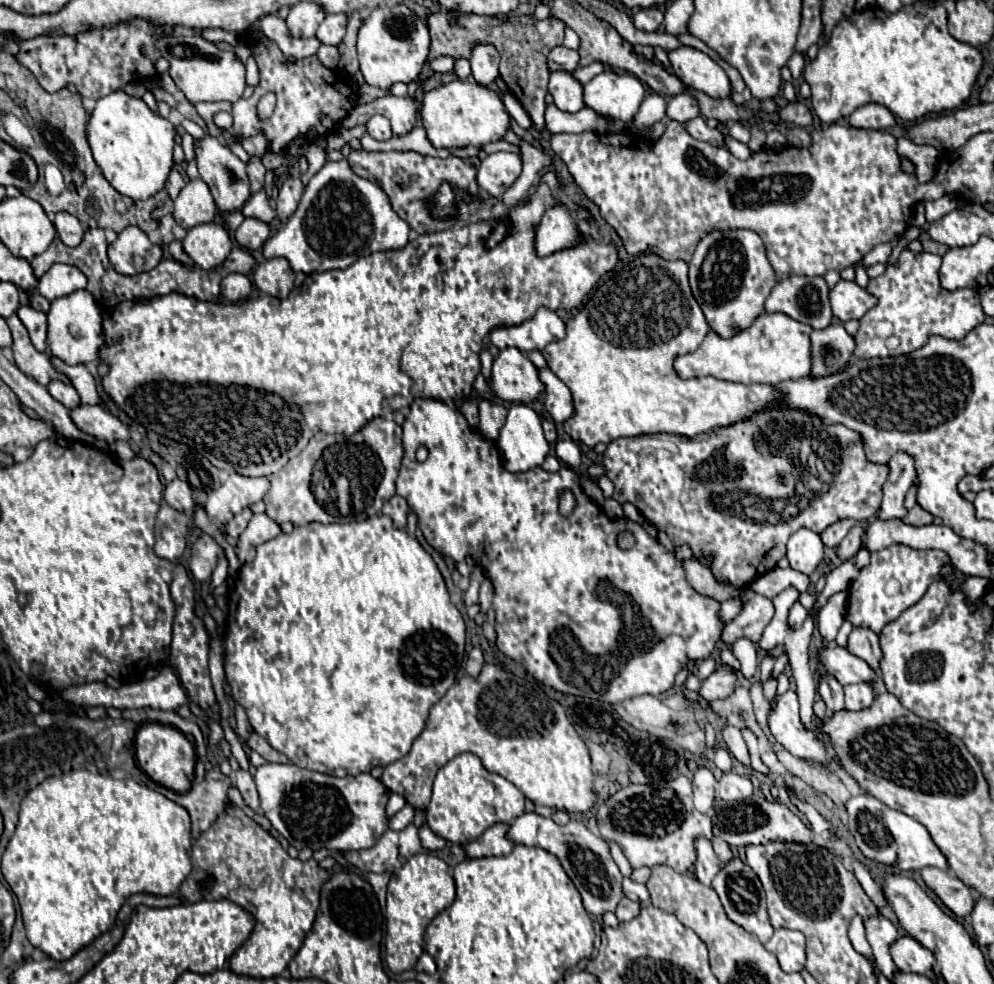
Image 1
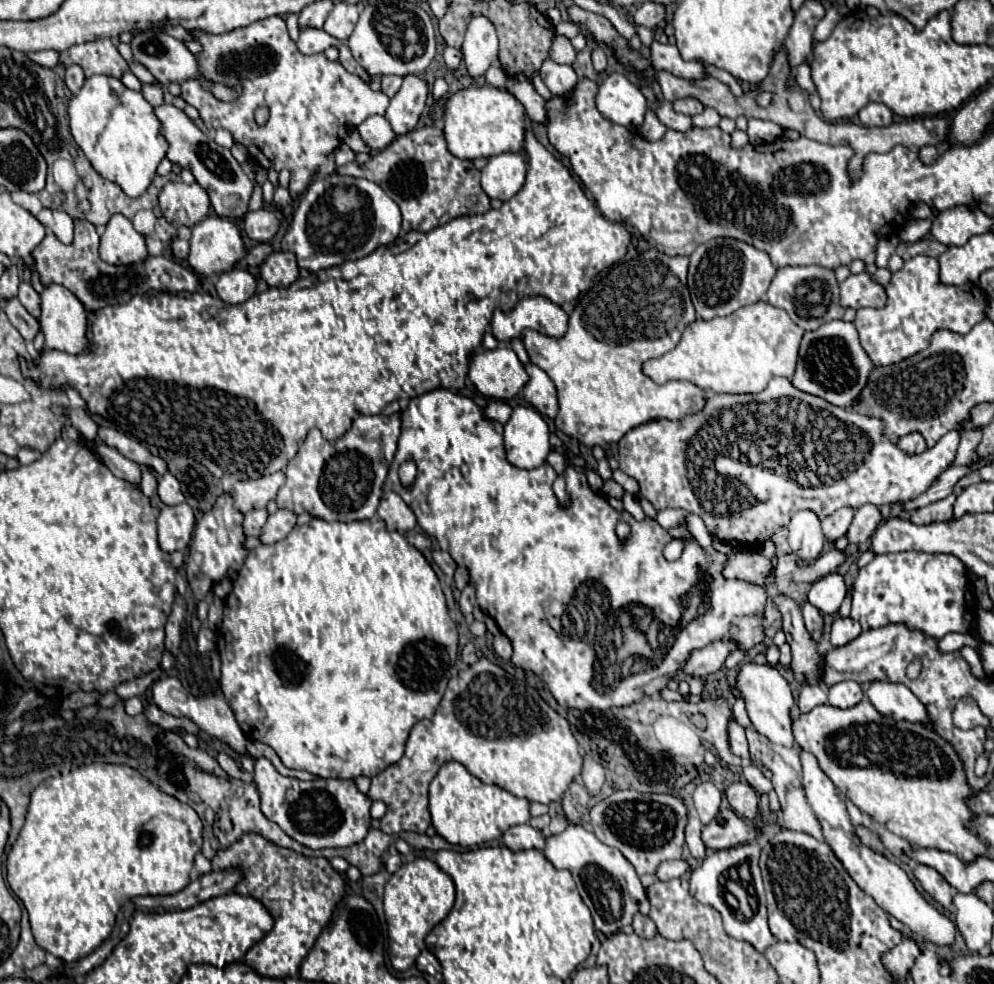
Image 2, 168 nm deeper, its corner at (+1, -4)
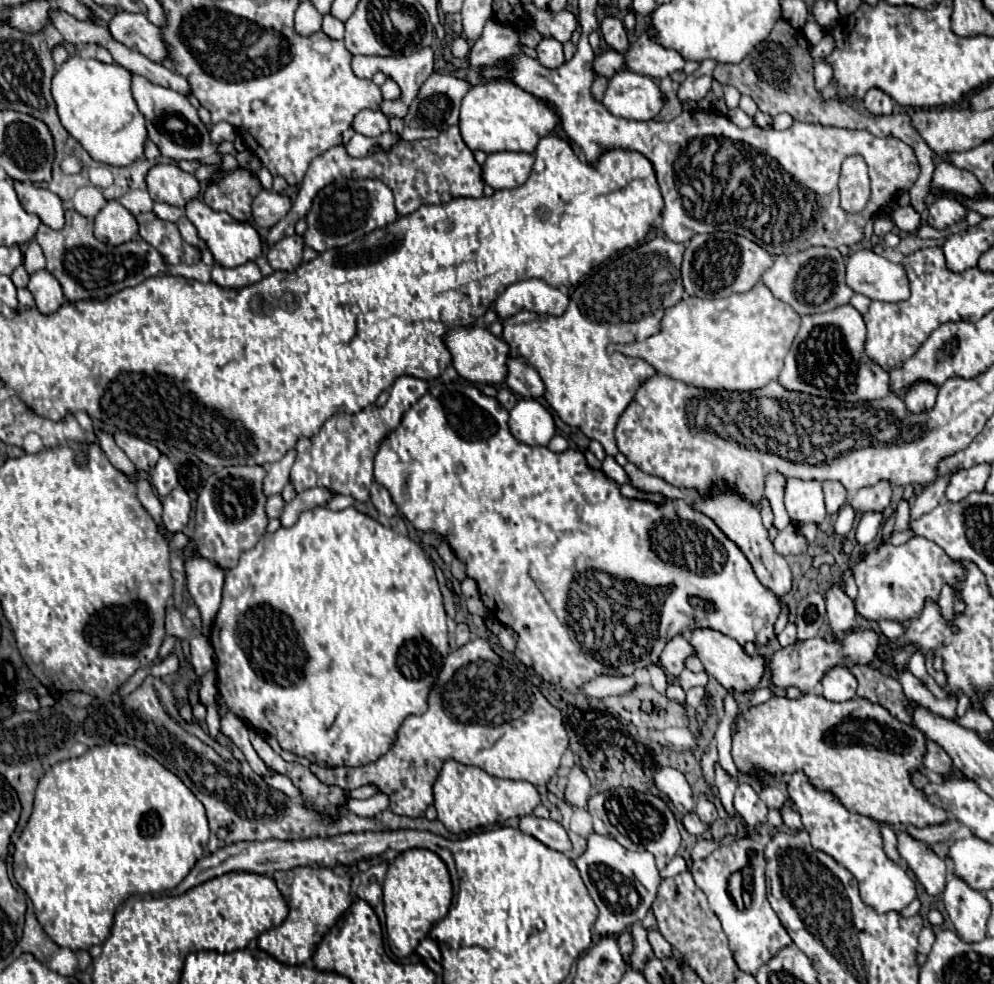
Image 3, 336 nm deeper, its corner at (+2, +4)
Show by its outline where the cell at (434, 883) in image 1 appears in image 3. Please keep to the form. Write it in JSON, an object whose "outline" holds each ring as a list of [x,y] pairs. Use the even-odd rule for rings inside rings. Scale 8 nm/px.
{"outline":[[[412,848],[396,856],[390,864],[384,880],[384,912],[386,912],[386,932],[390,950],[402,958],[416,950],[420,940],[424,940],[434,926],[440,922],[452,900],[452,882],[446,864],[438,854],[424,848]]]}

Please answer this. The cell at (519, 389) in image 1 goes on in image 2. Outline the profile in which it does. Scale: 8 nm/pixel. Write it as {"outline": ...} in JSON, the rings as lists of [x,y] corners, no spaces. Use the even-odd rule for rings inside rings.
{"outline":[[[509,346],[475,352],[471,356],[469,378],[483,396],[495,400],[515,398],[529,382],[523,364]]]}

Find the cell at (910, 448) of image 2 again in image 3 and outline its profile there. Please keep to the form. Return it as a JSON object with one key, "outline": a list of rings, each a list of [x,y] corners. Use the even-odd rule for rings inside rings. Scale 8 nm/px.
{"outline":[[[926,380],[914,382],[906,390],[906,396],[904,396],[906,406],[910,408],[910,412],[922,412],[926,408],[932,408],[936,400],[936,392],[938,392],[938,386],[932,382],[926,382]]]}

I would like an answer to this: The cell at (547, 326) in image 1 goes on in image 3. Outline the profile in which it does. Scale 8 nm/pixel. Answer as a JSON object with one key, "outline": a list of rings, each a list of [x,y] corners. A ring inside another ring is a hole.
{"outline":[[[532,278],[522,280],[504,290],[502,296],[496,300],[496,312],[500,318],[514,316],[520,310],[534,310],[538,314],[552,314],[560,316],[568,306],[568,294],[562,290],[546,284],[544,280]]]}

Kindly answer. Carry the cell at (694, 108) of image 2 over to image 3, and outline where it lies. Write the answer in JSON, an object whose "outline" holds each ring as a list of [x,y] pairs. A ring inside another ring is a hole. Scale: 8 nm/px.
{"outline":[[[702,60],[698,70],[694,74],[686,76],[686,80],[682,82],[682,86],[678,90],[678,98],[680,100],[702,100],[702,98],[706,98],[706,94],[712,88],[714,66],[716,66],[714,60]]]}

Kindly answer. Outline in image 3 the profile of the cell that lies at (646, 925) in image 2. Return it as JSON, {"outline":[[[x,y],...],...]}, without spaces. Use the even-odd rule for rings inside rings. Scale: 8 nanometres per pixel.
{"outline":[[[650,930],[650,932],[648,932],[648,940],[650,940],[652,948],[654,948],[656,958],[676,958],[676,960],[680,962],[680,958],[674,954],[672,946],[664,940],[664,936],[662,936],[658,930]]]}

